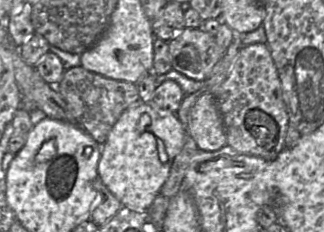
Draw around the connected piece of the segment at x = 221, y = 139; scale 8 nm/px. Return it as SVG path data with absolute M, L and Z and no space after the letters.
M211 93L201 95L189 113L187 133L200 151L215 152L227 145L216 100Z

